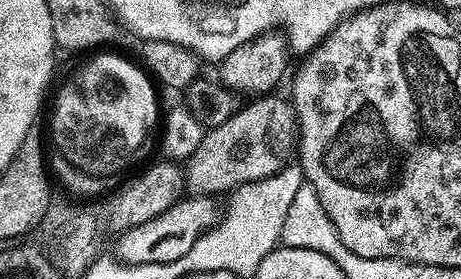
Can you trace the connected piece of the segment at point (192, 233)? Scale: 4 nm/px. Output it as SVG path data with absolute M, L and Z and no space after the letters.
M188 194L187 199L172 202L161 213L161 217L153 217L153 221L145 221L145 225L137 225L133 229L122 232L118 236L118 258L124 263L168 263L177 261L177 257L185 257L189 249L193 249L193 241L200 239L205 232L211 230L221 219L221 207L209 195Z

